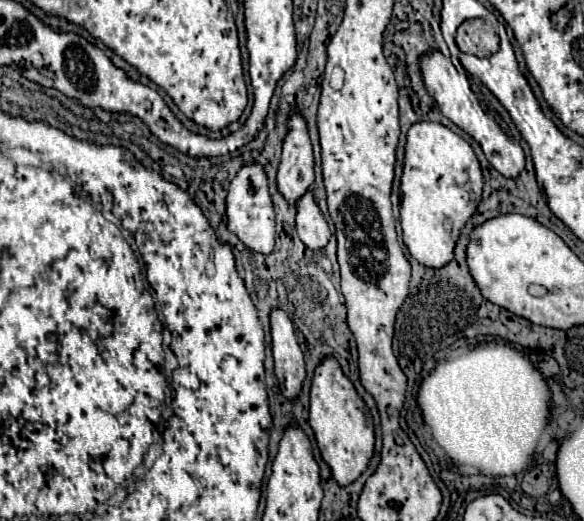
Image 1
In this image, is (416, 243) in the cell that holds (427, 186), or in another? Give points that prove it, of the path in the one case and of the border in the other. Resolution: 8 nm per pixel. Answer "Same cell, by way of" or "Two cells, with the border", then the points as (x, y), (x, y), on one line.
Same cell, by way of (429, 216)

